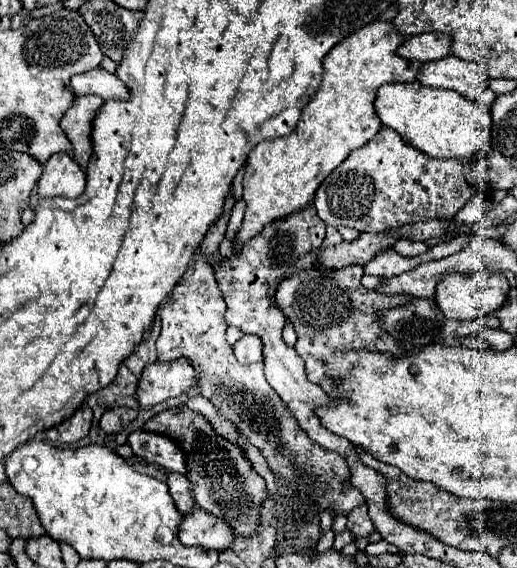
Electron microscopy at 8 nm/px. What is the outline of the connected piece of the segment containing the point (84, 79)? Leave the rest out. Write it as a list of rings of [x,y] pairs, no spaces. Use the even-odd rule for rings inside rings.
[[[102,67],[92,69],[88,73],[74,75],[70,81],[70,87],[76,95],[98,95],[104,101],[130,97],[130,91],[126,89],[126,85],[122,85],[122,81],[114,73],[108,73]]]

